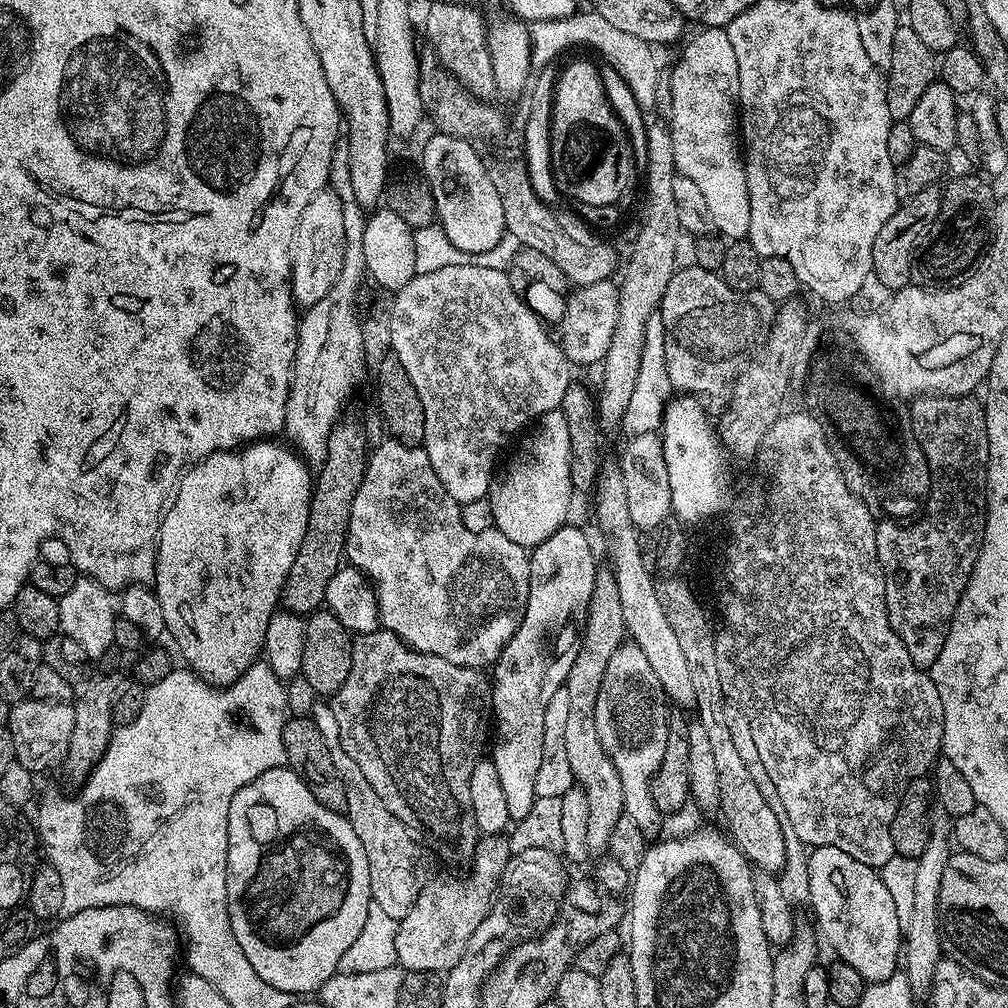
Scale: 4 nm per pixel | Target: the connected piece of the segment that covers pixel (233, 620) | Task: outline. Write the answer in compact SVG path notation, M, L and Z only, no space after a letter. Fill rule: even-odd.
M252 442L239 450L213 452L205 460L191 465L180 477L179 485L171 497L163 519L160 520L160 537L156 539L154 591L162 606L164 626L167 635L169 637L172 635L176 639L181 654L188 659L187 667L195 672L201 680L205 680L213 686L234 683L248 667L257 663L258 657L264 651L266 626L270 626L270 618L278 611L278 601L284 591L286 574L290 574L294 554L298 554L298 546L302 546L302 538L306 534L308 511L312 505L313 473L300 453L289 447L287 443L284 443L285 445L272 443L276 442Z

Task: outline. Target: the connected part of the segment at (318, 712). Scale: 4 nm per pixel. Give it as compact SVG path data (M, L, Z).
M316 702L310 709L310 715L314 726L318 726L318 731L322 733L322 738L326 738L326 750L330 750L330 758L338 770L338 774L344 783L346 790L346 813L350 826L354 826L354 834L358 834L358 842L362 842L362 850L366 850L366 862L370 866L370 890L372 891L372 903L382 906L390 918L400 921L410 914L410 906L418 898L418 894L428 885L430 873L428 873L428 856L429 853L419 848L414 841L408 840L410 829L374 794L370 782L358 770L354 758L346 754L346 750L340 741L340 731L338 722L334 722L334 710L331 703Z

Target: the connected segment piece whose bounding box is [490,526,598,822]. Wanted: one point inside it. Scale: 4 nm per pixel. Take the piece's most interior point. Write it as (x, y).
(533, 666)

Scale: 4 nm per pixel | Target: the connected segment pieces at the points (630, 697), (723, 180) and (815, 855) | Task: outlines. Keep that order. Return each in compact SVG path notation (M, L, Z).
M620 644L606 666L606 674L602 674L602 690L598 690L598 702L594 702L594 730L598 730L598 742L602 742L602 750L606 750L610 762L614 762L618 778L622 778L624 815L634 818L634 822L641 826L649 826L658 819L656 803L652 797L652 779L662 766L662 758L666 754L670 721L664 704L666 705L666 697L649 659L636 644Z
M710 27L700 30L700 33L681 50L676 65L670 68L670 75L672 77L670 95L673 103L670 131L674 138L674 162L677 173L690 178L690 182L694 182L698 190L702 190L716 232L732 242L743 240L750 230L750 190L746 186L742 144L737 136L740 91L738 58L734 58L734 46L727 31L724 28Z
M818 847L809 853L807 877L810 879L809 907L814 912L821 937L825 937L829 946L836 952L835 957L841 963L854 967L865 983L877 984L892 977L898 970L902 956L904 924L902 915L879 873L838 847Z

